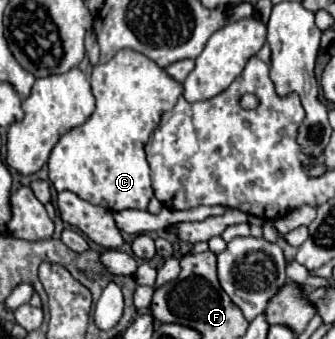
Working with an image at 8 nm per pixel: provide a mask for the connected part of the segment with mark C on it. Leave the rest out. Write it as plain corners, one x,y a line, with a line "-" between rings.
119,50
109,62
93,68
91,90
97,100
95,112
85,124
59,138
49,158
49,180
57,192
69,190
81,200
111,212
127,208
147,210
153,188
143,146
157,128
161,114
177,104
177,98
183,94
183,84
169,78
145,54

